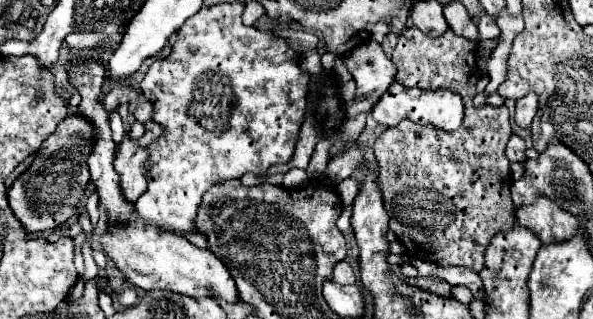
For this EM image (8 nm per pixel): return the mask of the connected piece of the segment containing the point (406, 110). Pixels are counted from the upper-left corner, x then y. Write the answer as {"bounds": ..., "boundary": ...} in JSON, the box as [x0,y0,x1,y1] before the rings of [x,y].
{"bounds":[370,83,464,131],"boundary":[[[392,83],[390,89],[372,107],[370,115],[374,117],[376,123],[380,123],[384,127],[396,127],[400,121],[410,119],[410,121],[414,121],[418,125],[430,125],[434,129],[454,131],[454,129],[458,129],[462,125],[464,105],[462,105],[460,95],[447,89],[438,89],[435,91],[408,89],[408,87],[402,87],[400,83]]]}

